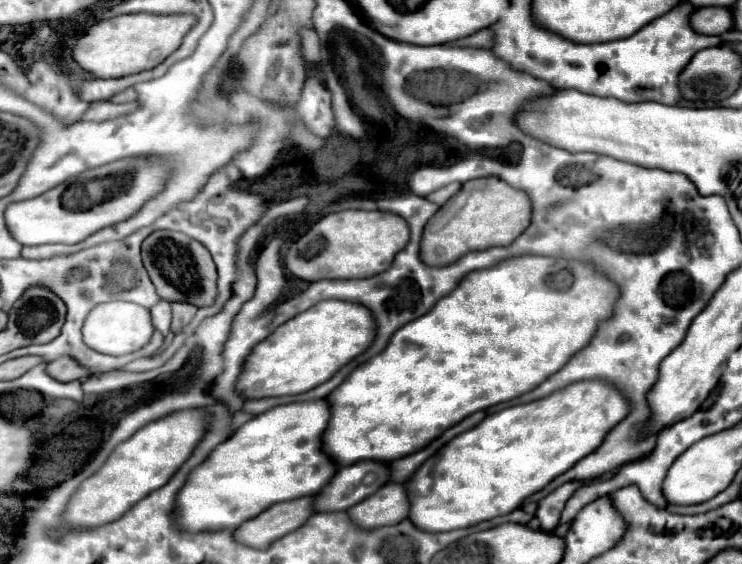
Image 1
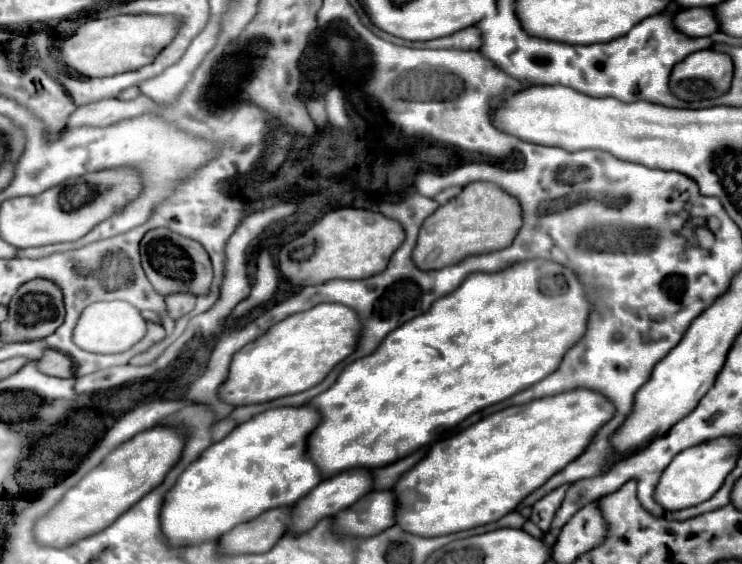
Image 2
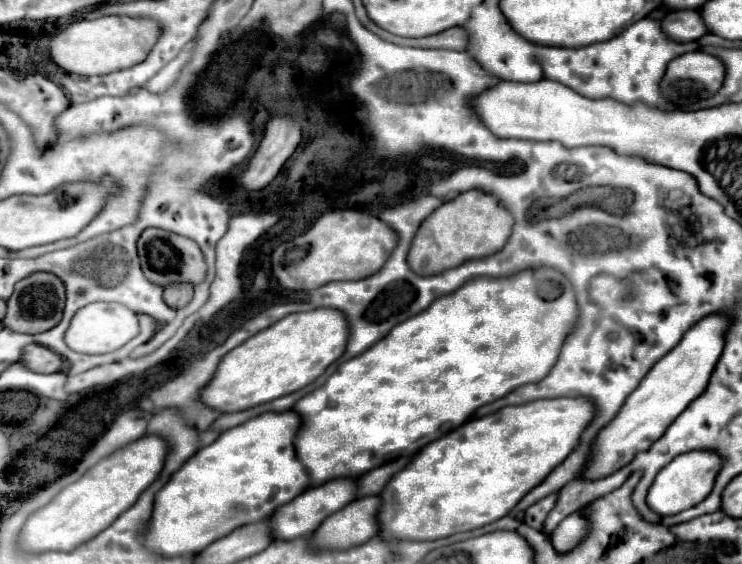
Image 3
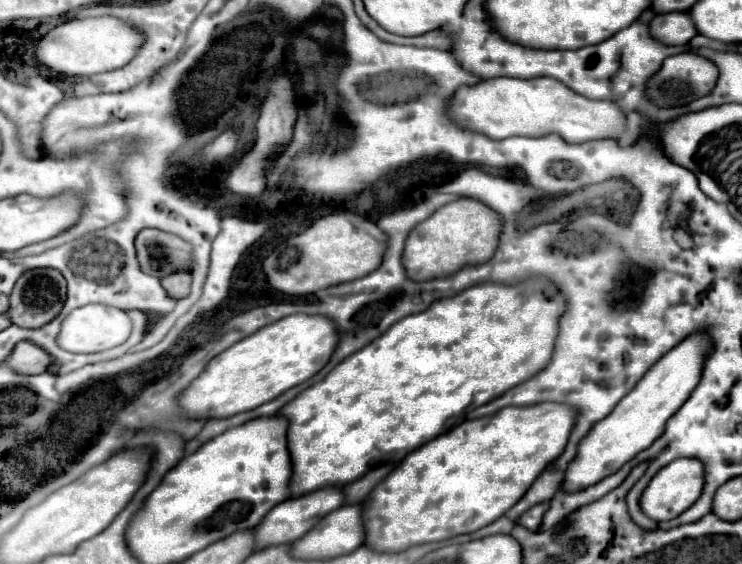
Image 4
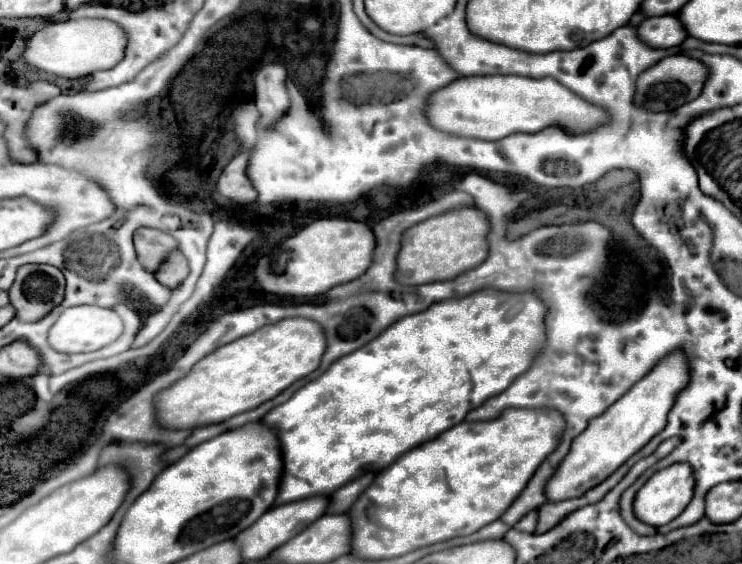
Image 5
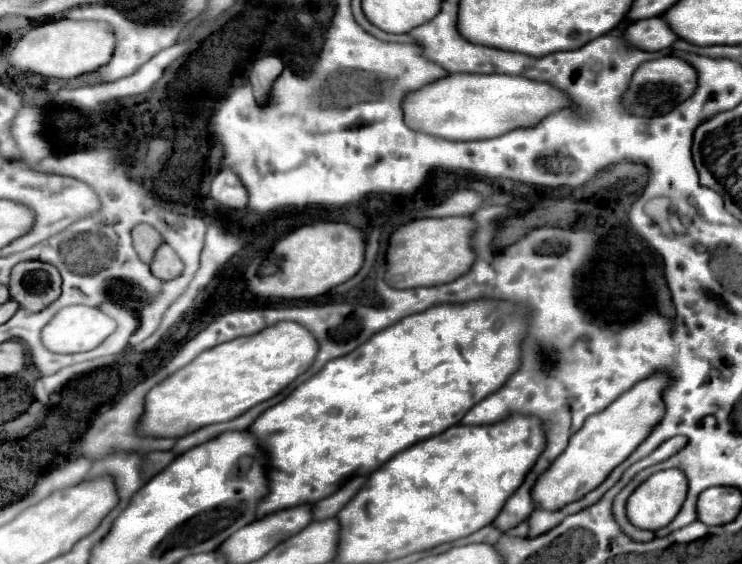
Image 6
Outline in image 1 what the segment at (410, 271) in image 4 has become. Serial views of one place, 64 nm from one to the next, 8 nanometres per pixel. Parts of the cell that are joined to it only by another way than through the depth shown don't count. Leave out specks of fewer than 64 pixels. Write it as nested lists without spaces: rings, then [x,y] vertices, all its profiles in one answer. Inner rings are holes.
[[[498,176],[476,178],[462,184],[466,200],[446,202],[426,224],[422,236],[422,260],[428,266],[446,266],[472,250],[492,246],[508,246],[528,226],[532,218],[532,202],[524,190],[508,186]]]

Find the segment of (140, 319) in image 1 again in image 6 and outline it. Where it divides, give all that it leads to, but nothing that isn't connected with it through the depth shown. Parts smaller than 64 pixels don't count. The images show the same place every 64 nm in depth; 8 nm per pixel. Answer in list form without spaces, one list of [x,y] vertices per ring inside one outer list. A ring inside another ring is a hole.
[[[68,306],[60,310],[42,332],[42,342],[48,350],[58,354],[74,354],[74,352],[88,352],[100,346],[112,332],[116,330],[116,320],[104,314],[100,308],[92,306]]]

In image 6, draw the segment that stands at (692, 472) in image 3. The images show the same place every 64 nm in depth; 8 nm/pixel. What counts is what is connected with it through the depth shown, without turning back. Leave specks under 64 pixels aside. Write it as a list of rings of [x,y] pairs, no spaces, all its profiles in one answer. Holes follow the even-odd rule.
[[[670,468],[670,470],[662,470],[652,474],[644,484],[640,484],[634,494],[628,500],[626,512],[628,518],[632,520],[632,524],[636,524],[638,528],[644,530],[660,530],[666,524],[670,524],[670,520],[676,518],[676,514],[680,512],[684,500],[686,500],[686,492],[688,492],[688,478],[682,470],[678,468]]]

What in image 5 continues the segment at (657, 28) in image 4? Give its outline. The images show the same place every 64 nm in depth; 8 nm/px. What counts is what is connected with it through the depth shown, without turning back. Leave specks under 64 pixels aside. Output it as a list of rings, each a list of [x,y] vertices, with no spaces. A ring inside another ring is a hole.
[[[676,14],[646,18],[638,26],[638,34],[652,48],[672,48],[672,46],[680,46],[688,38],[688,32],[684,30],[684,26],[676,18]]]

